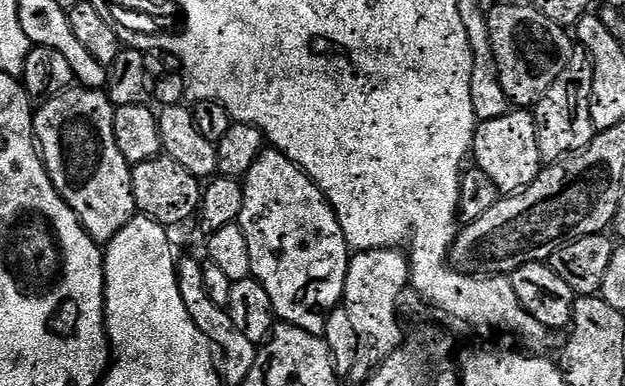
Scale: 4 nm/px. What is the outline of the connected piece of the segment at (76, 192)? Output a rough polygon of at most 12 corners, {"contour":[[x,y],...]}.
{"contour":[[105,91],[34,114],[58,193],[100,246],[136,214]]}

